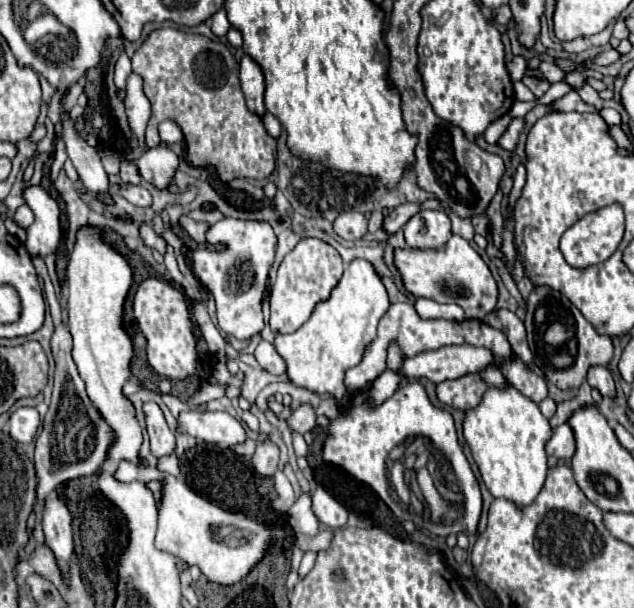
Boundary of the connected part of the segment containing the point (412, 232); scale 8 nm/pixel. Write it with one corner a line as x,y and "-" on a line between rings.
424,210
412,216
406,226
406,244
414,248
438,248
450,238
450,218
442,210

